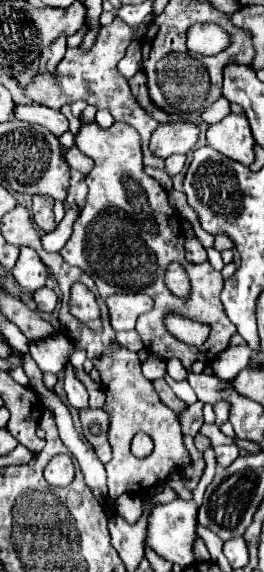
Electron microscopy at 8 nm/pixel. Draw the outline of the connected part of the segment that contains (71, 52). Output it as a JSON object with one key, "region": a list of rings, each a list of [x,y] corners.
{"region":[[[116,16],[108,26],[100,26],[98,38],[96,38],[92,48],[88,48],[88,50],[68,48],[64,58],[60,60],[60,64],[54,68],[54,72],[40,70],[38,66],[34,66],[36,74],[32,76],[30,84],[24,88],[24,94],[30,100],[40,102],[40,104],[44,104],[48,108],[54,108],[54,110],[60,110],[62,106],[70,106],[72,102],[78,102],[78,100],[84,100],[86,104],[92,104],[98,110],[110,110],[114,120],[122,120],[122,122],[134,126],[138,130],[138,134],[142,136],[144,164],[146,166],[154,166],[154,168],[164,168],[164,162],[148,152],[150,134],[158,128],[158,122],[152,120],[138,106],[138,102],[130,94],[128,80],[116,70],[116,64],[124,56],[124,52],[126,52],[128,44],[132,42],[132,38],[134,38],[134,30],[122,18]]]}

